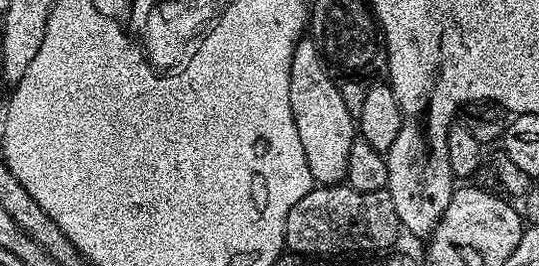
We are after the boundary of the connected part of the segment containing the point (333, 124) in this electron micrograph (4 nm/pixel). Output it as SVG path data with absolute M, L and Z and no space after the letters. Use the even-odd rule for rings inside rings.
M301 40L293 52L293 64L289 76L289 108L293 108L293 124L297 124L297 136L301 136L301 148L305 148L305 160L309 160L312 183L320 186L337 186L346 179L349 164L349 148L357 137L357 122L353 110L347 107L336 79L328 73L327 65L319 55L314 42Z

